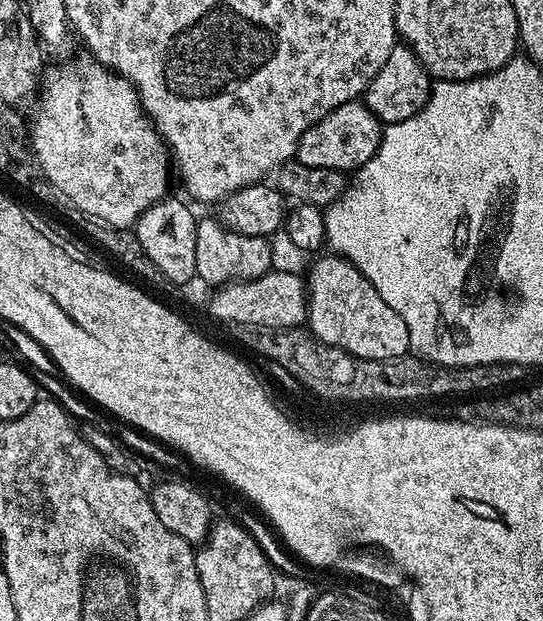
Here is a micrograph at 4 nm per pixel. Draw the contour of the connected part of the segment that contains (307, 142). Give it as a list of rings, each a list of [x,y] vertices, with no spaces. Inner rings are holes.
[[[363,99],[351,100],[326,114],[326,118],[314,122],[314,126],[302,134],[295,159],[306,166],[348,174],[374,158],[380,145],[381,131],[380,120],[364,105]]]

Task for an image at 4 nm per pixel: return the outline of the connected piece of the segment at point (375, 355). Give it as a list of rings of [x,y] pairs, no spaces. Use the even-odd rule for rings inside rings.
[[[335,254],[321,255],[306,272],[308,286],[307,327],[323,344],[341,348],[362,359],[394,360],[409,355],[406,322],[378,294],[376,287],[350,261]]]

